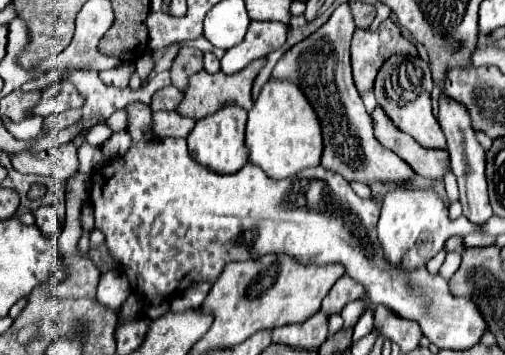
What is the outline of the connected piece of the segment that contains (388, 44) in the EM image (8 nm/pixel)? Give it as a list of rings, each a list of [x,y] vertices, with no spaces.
[[[384,21],[378,31],[356,29],[352,39],[352,71],[358,91],[372,89],[378,67],[396,53],[416,55],[416,45],[402,37],[394,21]]]

